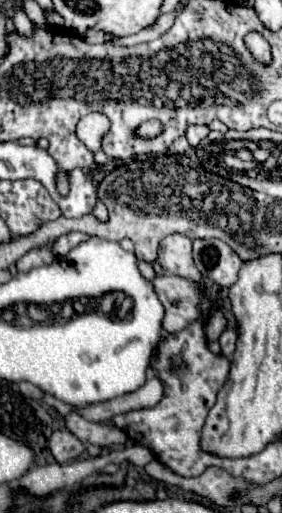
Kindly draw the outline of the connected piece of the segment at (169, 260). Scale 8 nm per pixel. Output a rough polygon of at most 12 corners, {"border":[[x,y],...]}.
{"border":[[162,240],[158,256],[166,274],[202,282],[192,260],[192,240]]}

